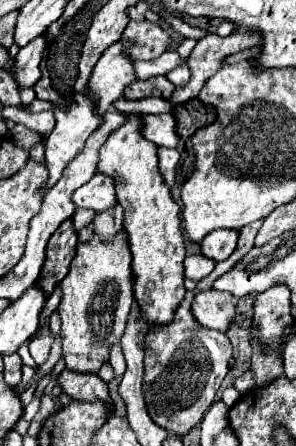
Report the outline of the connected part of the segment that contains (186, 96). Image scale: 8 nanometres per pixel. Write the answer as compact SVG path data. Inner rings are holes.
M238 29L228 37L206 35L204 39L200 39L198 45L194 47L194 51L190 53L190 61L188 61L192 77L190 77L188 85L176 87L170 103L178 105L178 103L186 103L186 101L198 97L206 79L222 69L226 57L230 57L238 51L250 49L250 47L258 45L260 41L262 41L262 33L258 33L258 29Z

